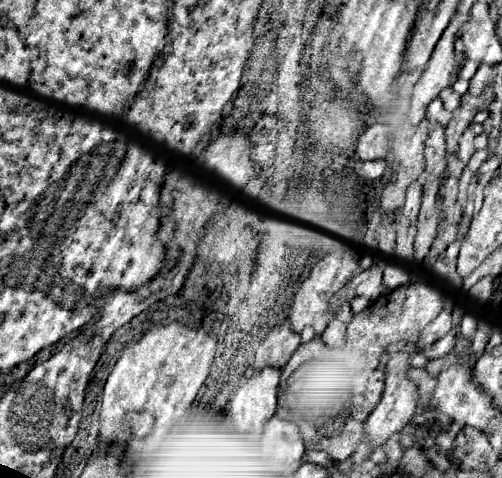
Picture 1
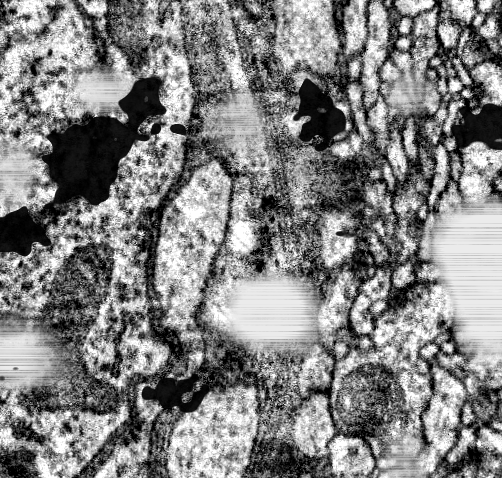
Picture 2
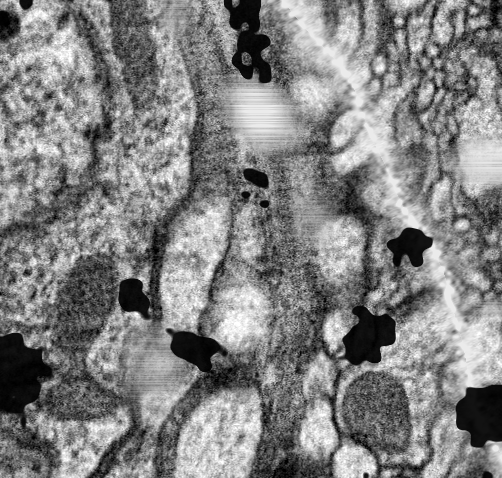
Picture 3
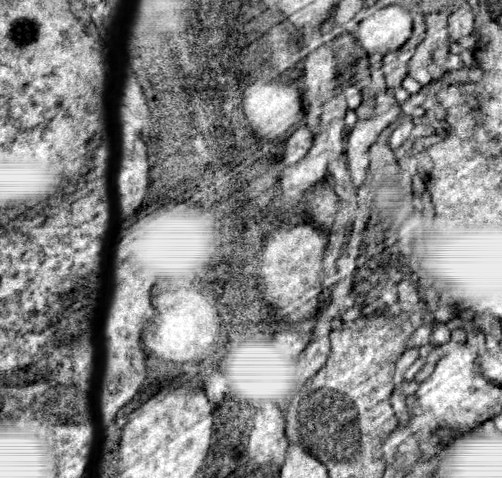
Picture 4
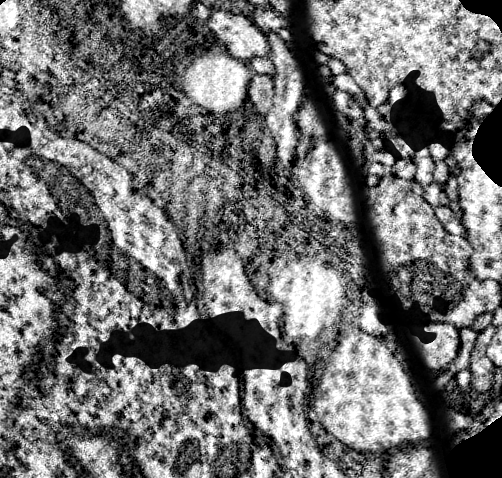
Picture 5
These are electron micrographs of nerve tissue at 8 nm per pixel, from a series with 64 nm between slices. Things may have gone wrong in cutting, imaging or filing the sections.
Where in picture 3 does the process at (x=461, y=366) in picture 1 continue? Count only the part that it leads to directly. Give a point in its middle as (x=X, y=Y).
(x=488, y=357)

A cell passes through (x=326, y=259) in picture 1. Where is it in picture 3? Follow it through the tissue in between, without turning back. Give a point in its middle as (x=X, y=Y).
(x=337, y=327)

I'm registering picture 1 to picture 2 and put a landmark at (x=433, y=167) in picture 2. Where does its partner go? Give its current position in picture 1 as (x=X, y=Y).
(x=442, y=223)

